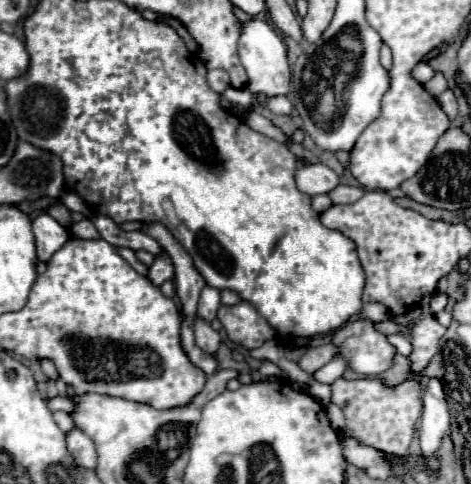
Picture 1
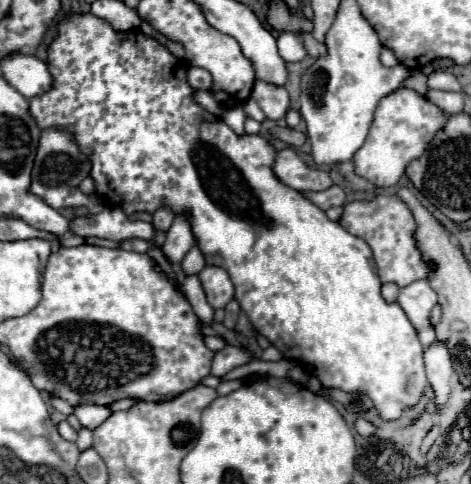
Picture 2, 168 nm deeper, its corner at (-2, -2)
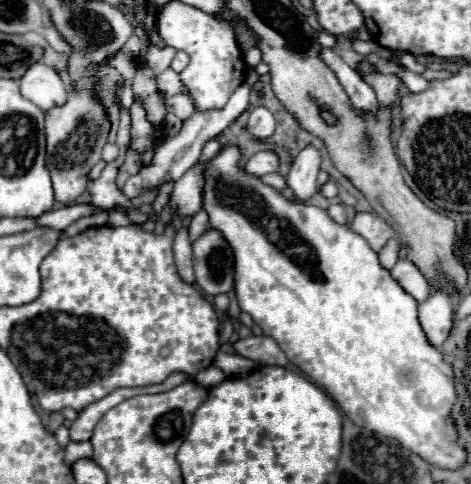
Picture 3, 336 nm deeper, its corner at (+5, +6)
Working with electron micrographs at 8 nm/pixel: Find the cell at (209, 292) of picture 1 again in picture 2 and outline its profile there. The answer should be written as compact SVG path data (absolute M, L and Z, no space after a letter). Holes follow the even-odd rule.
M204 266L198 276L212 308L224 308L234 298L234 286L224 268Z

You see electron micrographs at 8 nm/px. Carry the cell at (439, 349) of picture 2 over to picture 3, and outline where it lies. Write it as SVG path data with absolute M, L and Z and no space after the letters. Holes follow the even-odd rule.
M431 290L429 300L419 306L419 324L429 344L441 348L453 326L453 306L445 290Z

